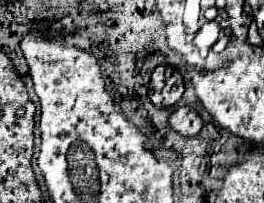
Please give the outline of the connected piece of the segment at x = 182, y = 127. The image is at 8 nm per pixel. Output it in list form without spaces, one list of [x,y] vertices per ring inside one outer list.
[[[180,106],[170,114],[170,126],[182,136],[196,136],[202,128],[202,118],[188,106]]]

